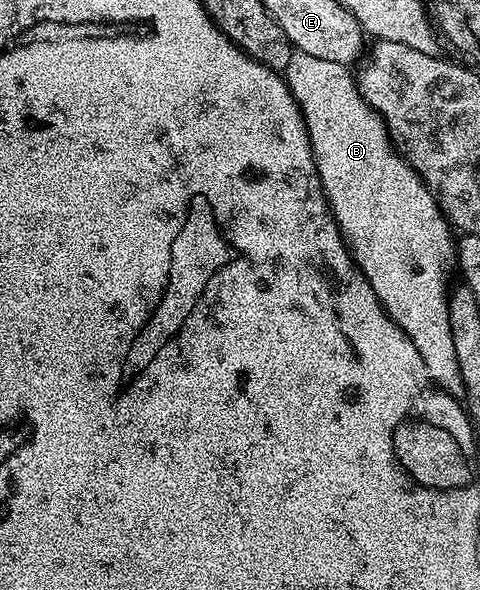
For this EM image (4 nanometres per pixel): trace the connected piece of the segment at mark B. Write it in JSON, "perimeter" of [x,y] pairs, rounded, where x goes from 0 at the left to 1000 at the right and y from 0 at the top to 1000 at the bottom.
{"perimeter":[[[608,85],[602,97],[602,110],[594,122],[598,147],[606,153],[606,163],[619,171],[640,214],[644,239],[656,268],[656,290],[665,297],[665,312],[673,315],[673,331],[681,336],[685,349],[690,349],[690,364],[698,369],[698,380],[704,381],[706,393],[715,397],[715,408],[721,412],[725,425],[731,427],[733,439],[738,439],[740,447],[746,449],[750,459],[769,476],[777,497],[785,497],[785,503],[794,510],[794,517],[804,524],[808,537],[848,566],[852,578],[860,578],[860,585],[869,585],[869,598],[877,598],[877,612],[885,612],[885,625],[906,654],[917,656],[923,663],[933,663],[944,671],[963,671],[967,668],[967,653],[963,639],[956,636],[950,593],[944,592],[944,566],[935,551],[935,517],[931,515],[935,485],[931,486],[931,473],[923,468],[931,459],[931,444],[938,439],[942,444],[952,432],[952,419],[944,410],[944,386],[923,364],[923,358],[915,351],[915,342],[906,339],[902,325],[881,312],[879,300],[823,254],[815,242],[815,234],[806,231],[806,215],[798,210],[798,200],[752,164],[742,129],[731,119],[733,115],[725,108],[704,107],[702,103],[675,103],[673,98],[650,97],[646,90],[635,90],[633,86]]]}

